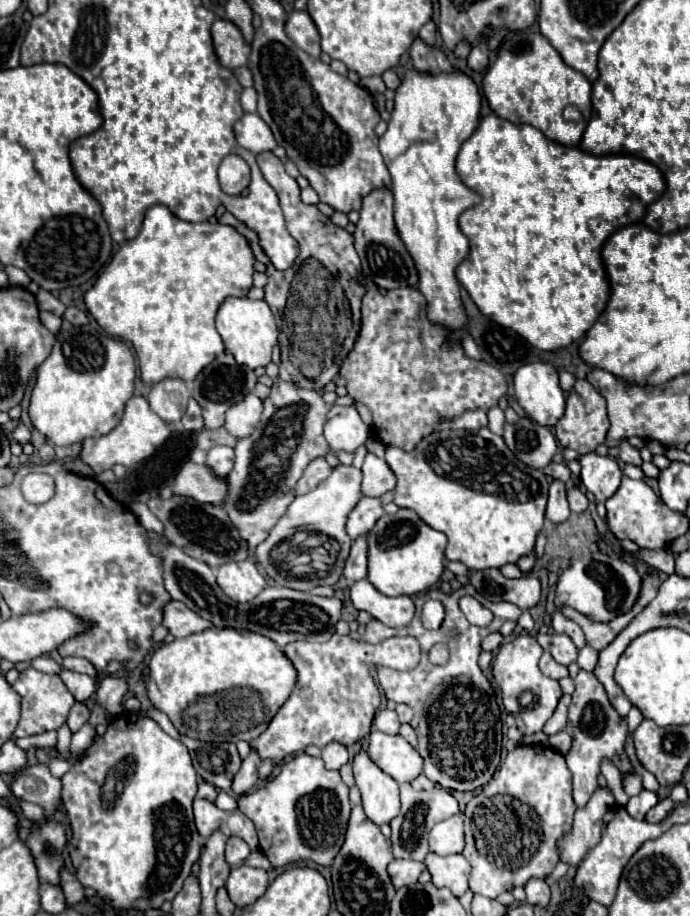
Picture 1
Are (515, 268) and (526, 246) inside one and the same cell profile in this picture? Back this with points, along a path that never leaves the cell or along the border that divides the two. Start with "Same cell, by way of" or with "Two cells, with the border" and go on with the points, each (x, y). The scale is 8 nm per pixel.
Same cell, by way of (523, 258)

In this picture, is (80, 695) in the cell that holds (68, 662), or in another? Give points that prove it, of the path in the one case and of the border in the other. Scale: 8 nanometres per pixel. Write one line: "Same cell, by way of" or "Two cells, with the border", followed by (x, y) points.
Two cells, with the border (60, 669), (76, 671), (77, 673), (84, 673), (85, 675), (94, 678)

